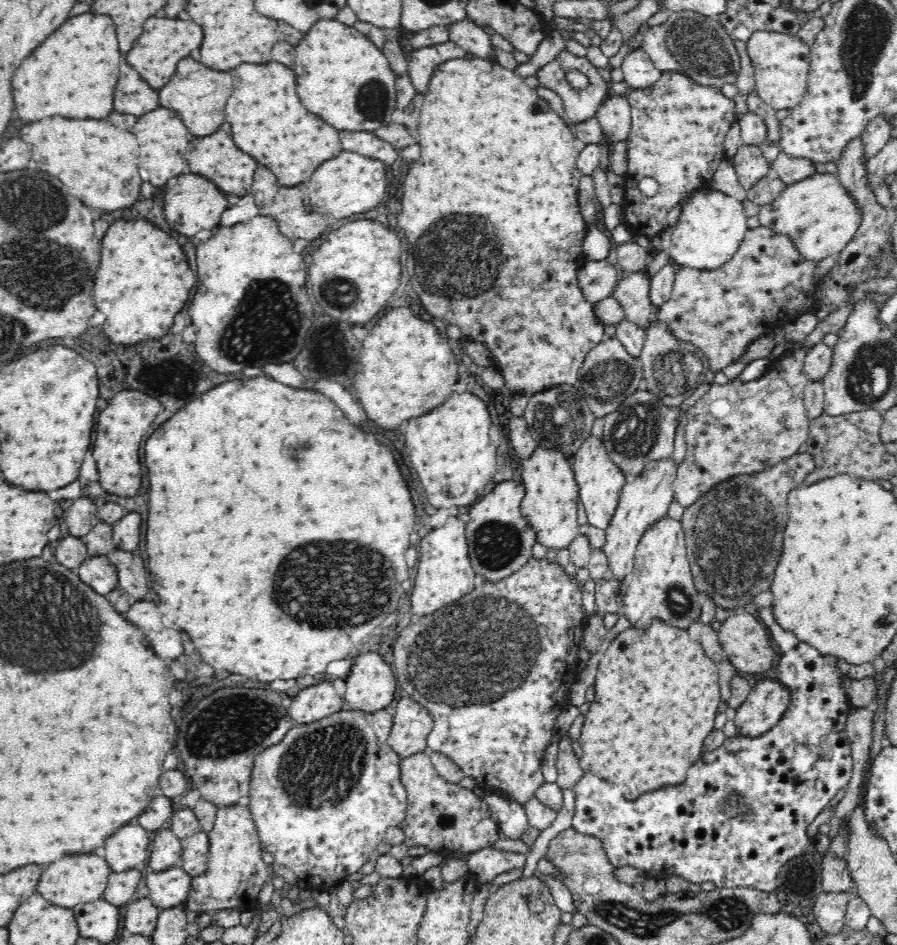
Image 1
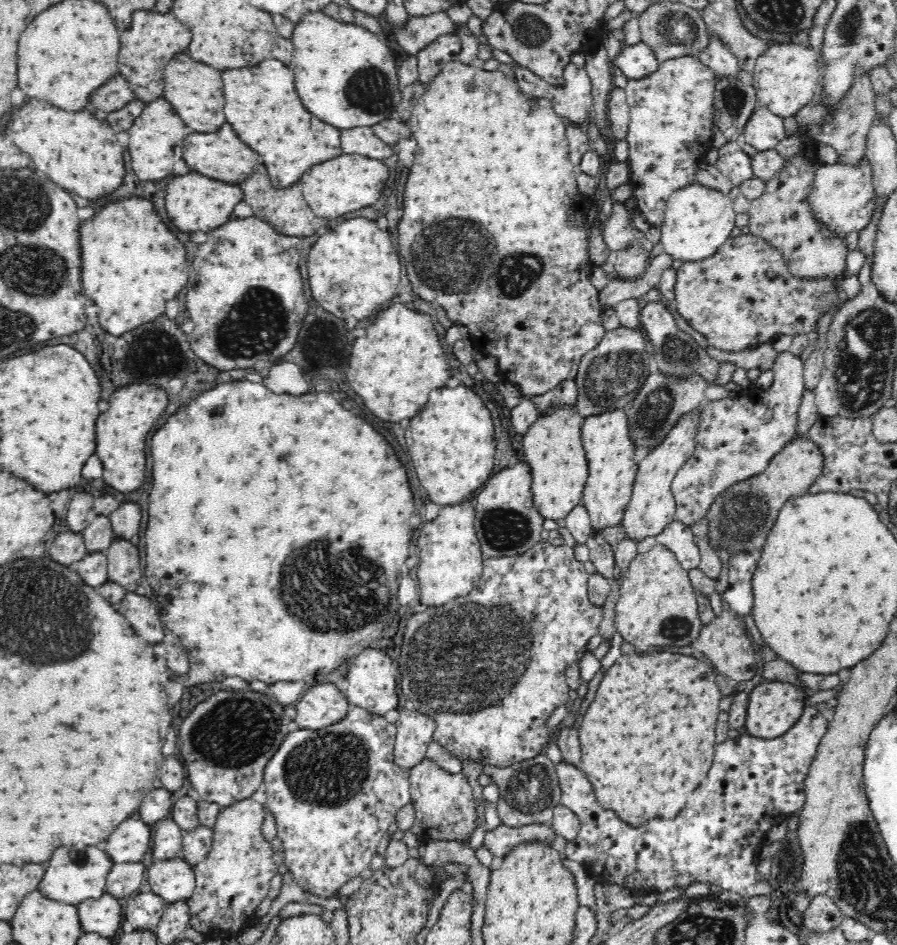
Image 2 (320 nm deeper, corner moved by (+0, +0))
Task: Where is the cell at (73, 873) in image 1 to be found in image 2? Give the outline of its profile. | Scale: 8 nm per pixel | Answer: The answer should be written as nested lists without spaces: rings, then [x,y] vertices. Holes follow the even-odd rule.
[[[88,846],[86,850],[82,852],[76,852],[72,848],[58,848],[56,854],[52,856],[52,860],[48,862],[46,866],[46,874],[40,882],[40,892],[46,896],[46,898],[52,898],[56,902],[68,902],[68,904],[80,904],[84,900],[96,900],[100,896],[104,896],[104,880],[106,880],[106,874],[110,872],[110,858],[106,856],[106,852],[94,848],[94,846]]]

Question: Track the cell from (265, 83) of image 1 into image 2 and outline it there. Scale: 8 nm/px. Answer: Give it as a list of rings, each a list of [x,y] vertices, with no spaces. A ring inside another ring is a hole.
[[[264,60],[252,68],[226,70],[224,96],[226,120],[232,124],[240,140],[262,156],[276,188],[288,188],[314,164],[342,154],[340,130],[330,130],[324,122],[304,110],[294,88],[294,72],[278,60]]]

